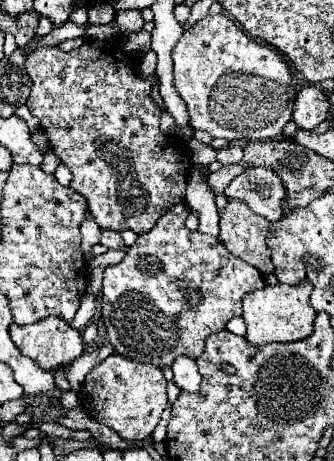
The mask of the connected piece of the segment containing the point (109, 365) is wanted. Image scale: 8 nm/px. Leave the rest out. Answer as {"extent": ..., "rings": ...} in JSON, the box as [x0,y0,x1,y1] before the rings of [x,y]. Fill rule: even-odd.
{"extent":[79,356,167,440],"rings":[[[109,356],[87,374],[79,398],[91,418],[115,430],[121,438],[143,440],[153,434],[167,406],[167,382],[159,368],[135,364],[123,356]]]}

